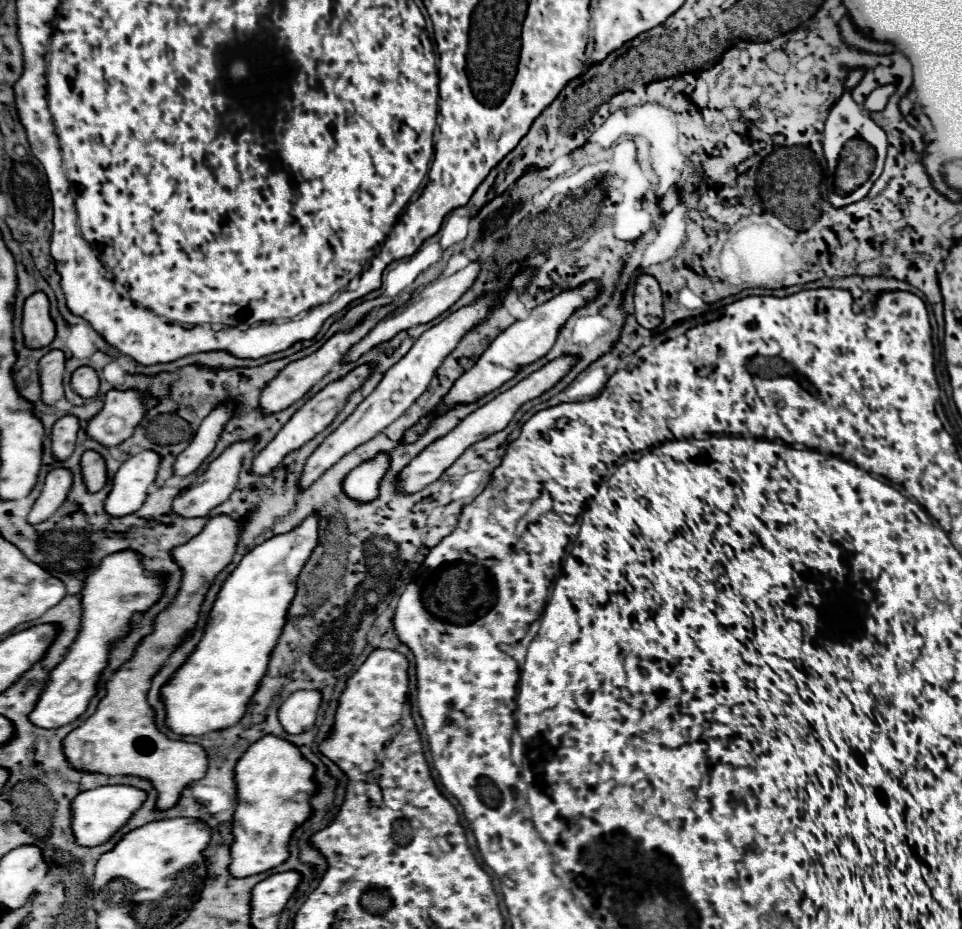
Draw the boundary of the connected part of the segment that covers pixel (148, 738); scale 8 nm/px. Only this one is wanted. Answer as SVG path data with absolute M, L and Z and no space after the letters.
M216 516L210 518L204 530L190 542L172 548L170 558L182 570L178 594L166 606L166 610L154 618L154 630L140 640L132 658L106 680L106 694L98 702L96 712L64 738L64 756L72 768L106 776L138 776L150 780L158 792L156 810L172 808L178 802L182 790L206 774L208 758L202 746L182 740L168 740L158 732L154 724L154 712L146 702L146 692L150 688L152 676L172 654L176 644L182 642L196 626L200 604L216 574L232 562L238 536L240 524L236 520L230 516Z

